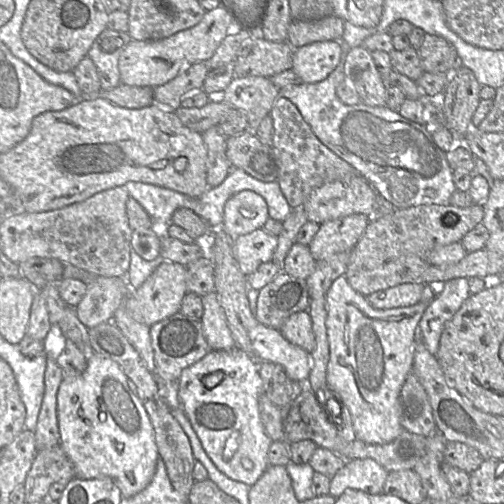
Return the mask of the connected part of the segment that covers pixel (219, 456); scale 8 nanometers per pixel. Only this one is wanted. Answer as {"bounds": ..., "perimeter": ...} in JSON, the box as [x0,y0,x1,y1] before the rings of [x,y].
{"bounds":[178,347,273,485],"perimeter":[[[237,347],[211,350],[202,359],[182,370],[178,380],[178,396],[186,417],[214,465],[232,480],[254,485],[269,467],[268,450],[273,440],[265,432],[260,416],[260,397],[264,393],[259,374],[259,361]]]}

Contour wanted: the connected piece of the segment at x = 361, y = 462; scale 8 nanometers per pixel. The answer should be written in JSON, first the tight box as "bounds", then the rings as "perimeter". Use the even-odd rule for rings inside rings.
{"bounds":[329,458,388,498],"perimeter":[[[371,458],[348,460],[330,481],[329,495],[335,498],[347,489],[371,495],[383,493],[388,471]]]}

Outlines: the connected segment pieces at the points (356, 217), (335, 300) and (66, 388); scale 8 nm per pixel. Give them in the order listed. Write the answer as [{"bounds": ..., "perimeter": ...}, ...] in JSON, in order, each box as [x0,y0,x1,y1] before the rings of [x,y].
[{"bounds":[308,214,370,261],"perimeter":[[[352,214],[320,224],[319,230],[308,245],[316,261],[332,255],[352,251],[370,222],[364,214]]]},{"bounds":[325,276,431,444],"perimeter":[[[345,276],[332,283],[325,301],[330,348],[327,384],[348,408],[356,440],[370,444],[389,443],[404,430],[400,423],[400,392],[412,372],[419,322],[431,302],[375,309],[365,296],[349,285]]]},{"bounds":[57,352,159,499],"perimeter":[[[92,352],[87,356],[87,367],[83,373],[64,375],[57,393],[57,417],[59,444],[73,464],[75,478],[111,479],[123,499],[135,496],[151,482],[159,458],[155,432],[142,401],[130,388],[129,378],[115,361]]]}]

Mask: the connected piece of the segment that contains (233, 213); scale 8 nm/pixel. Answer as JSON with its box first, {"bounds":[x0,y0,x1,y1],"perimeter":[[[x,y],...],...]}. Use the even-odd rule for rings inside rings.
{"bounds":[221,190,269,238],"perimeter":[[[243,190],[227,200],[221,231],[231,238],[262,229],[269,218],[265,199],[251,190]]]}

